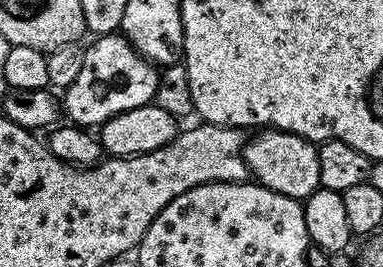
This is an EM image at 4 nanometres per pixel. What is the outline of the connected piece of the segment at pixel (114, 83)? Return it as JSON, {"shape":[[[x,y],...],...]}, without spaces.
{"shape":[[[120,32],[107,33],[96,38],[92,46],[86,48],[83,55],[83,68],[79,71],[75,83],[63,90],[63,113],[72,124],[82,127],[100,127],[123,111],[131,111],[135,107],[143,107],[152,102],[159,76],[158,66],[152,65],[145,57],[141,57],[131,42]]]}

